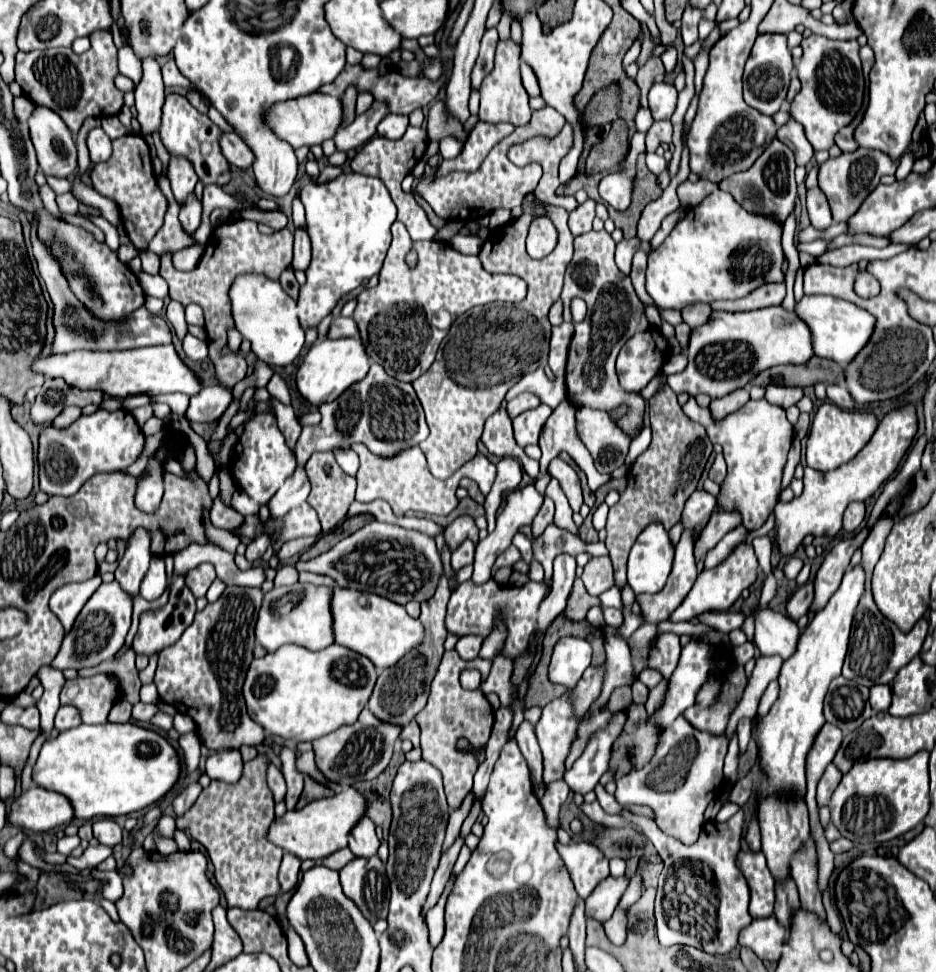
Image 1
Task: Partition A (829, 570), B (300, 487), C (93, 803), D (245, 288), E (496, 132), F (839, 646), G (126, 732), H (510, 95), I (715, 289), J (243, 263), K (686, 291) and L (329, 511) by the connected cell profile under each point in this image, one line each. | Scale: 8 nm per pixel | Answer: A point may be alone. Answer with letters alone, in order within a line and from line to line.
A
B
C G
D
E
F
H
I K
J
L

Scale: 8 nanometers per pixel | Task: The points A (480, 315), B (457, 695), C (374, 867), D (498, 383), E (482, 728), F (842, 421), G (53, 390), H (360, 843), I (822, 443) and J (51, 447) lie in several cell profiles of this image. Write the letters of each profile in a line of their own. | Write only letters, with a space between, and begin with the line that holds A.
A D
B E
C
F I
G
H
J

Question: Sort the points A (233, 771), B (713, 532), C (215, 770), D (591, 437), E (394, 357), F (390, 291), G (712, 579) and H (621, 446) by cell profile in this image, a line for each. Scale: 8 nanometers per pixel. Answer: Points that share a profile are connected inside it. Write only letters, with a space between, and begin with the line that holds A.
A C
B
D H
E F
G

